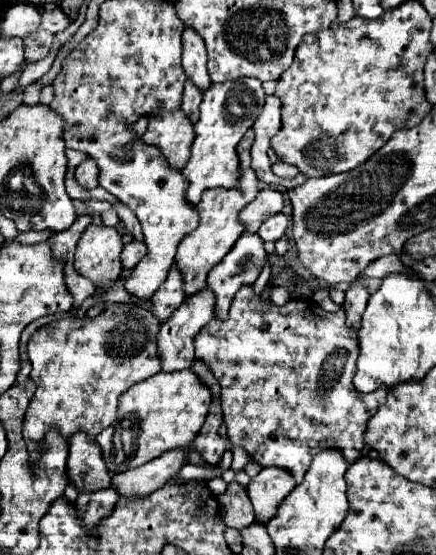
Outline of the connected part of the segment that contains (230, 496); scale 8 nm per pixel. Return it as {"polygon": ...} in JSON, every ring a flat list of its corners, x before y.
{"polygon":[[231,482,227,486,227,492,219,496,219,508,223,514,223,522,229,528,241,530,243,526,255,522,253,506,247,496,247,486,241,486,237,482]]}

